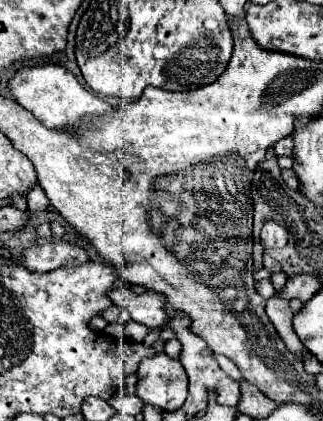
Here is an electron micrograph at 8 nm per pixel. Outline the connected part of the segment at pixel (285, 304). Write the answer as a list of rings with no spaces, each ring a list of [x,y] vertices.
[[[277,294],[271,296],[267,300],[267,316],[273,322],[273,326],[277,328],[279,336],[285,340],[287,348],[291,352],[297,352],[301,356],[307,354],[307,350],[303,348],[303,344],[299,342],[299,338],[295,336],[293,328],[291,328],[291,320],[293,320],[293,310],[289,308],[289,300],[287,298],[279,298]]]

